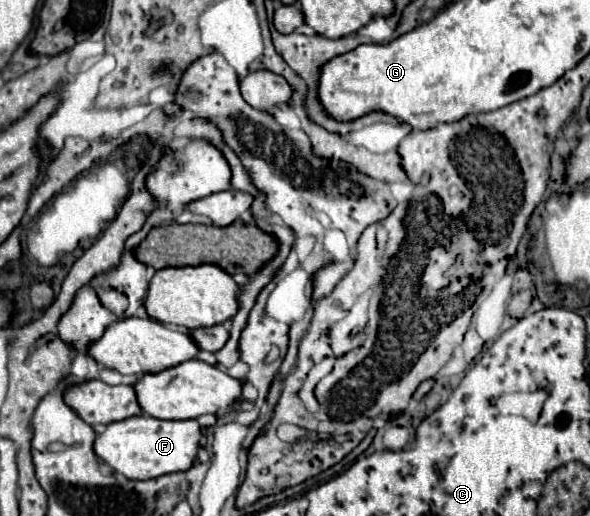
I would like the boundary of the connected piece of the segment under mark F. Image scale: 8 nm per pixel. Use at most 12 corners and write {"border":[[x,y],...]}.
{"border":[[113,421],[93,449],[127,479],[187,471],[197,421]]}

